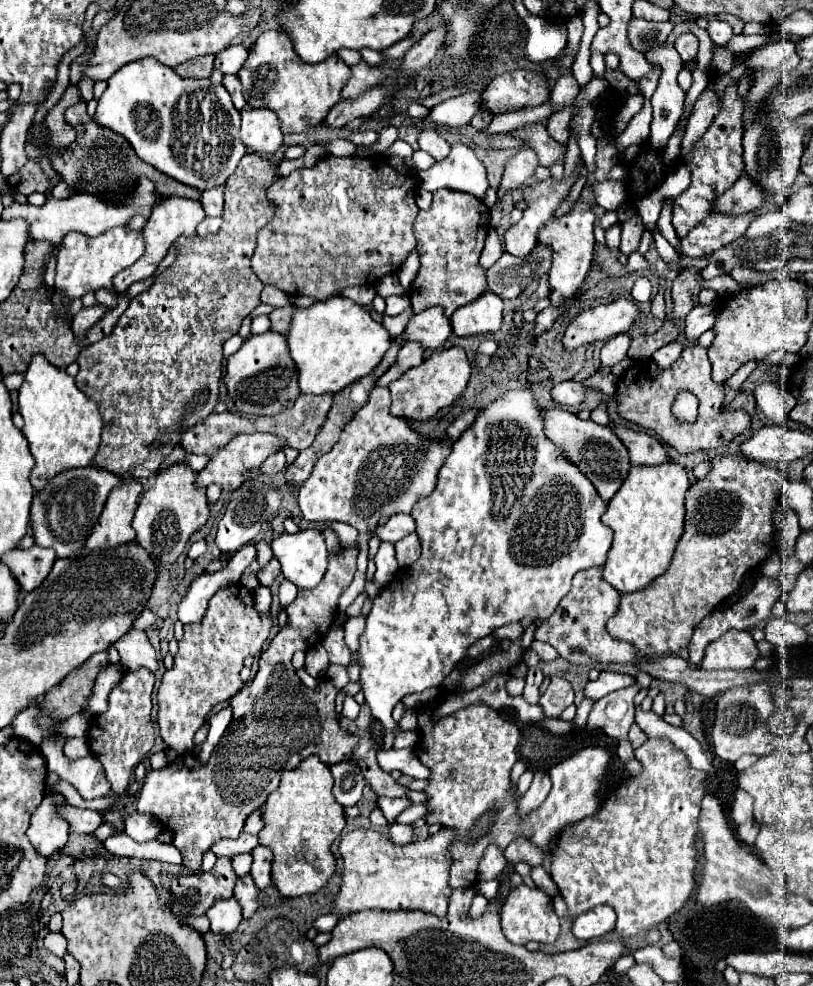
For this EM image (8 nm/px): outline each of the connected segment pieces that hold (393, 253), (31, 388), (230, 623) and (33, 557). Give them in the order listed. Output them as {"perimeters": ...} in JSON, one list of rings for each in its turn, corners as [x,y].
{"perimeters":[[[[326,156],[322,158],[314,168],[304,168],[304,170],[296,170],[290,176],[280,178],[278,182],[274,182],[268,188],[268,198],[276,204],[276,216],[270,224],[264,226],[264,230],[258,232],[258,246],[254,250],[252,256],[252,270],[256,272],[256,276],[264,282],[264,284],[274,284],[280,290],[294,294],[294,296],[310,296],[316,300],[328,300],[332,296],[338,296],[340,290],[348,288],[348,286],[376,286],[376,282],[390,272],[396,272],[402,262],[410,256],[410,252],[416,246],[414,234],[412,234],[412,222],[418,214],[418,206],[416,206],[416,190],[418,190],[418,180],[416,180],[416,172],[410,170],[408,174],[400,174],[394,166],[390,166],[388,158],[384,156],[348,156],[348,158],[338,158],[338,156]]],[[[34,354],[28,370],[24,372],[24,382],[18,390],[18,412],[24,418],[22,434],[30,444],[30,452],[36,466],[30,472],[32,486],[42,490],[48,478],[56,476],[64,468],[88,466],[100,444],[102,420],[98,416],[98,406],[90,402],[82,390],[78,390],[72,376],[62,368],[52,366],[42,354]]],[[[234,584],[226,590],[218,590],[208,602],[204,618],[200,622],[192,622],[184,626],[184,636],[179,641],[178,654],[174,656],[174,666],[166,670],[158,688],[158,718],[156,720],[160,724],[162,738],[170,748],[174,748],[178,754],[186,754],[194,748],[192,738],[196,730],[204,724],[210,710],[216,704],[230,700],[244,686],[244,682],[238,676],[244,666],[244,658],[254,656],[262,650],[262,644],[268,638],[268,632],[270,632],[270,618],[264,618],[264,620],[258,618],[252,592],[246,590],[242,584]]],[[[32,546],[30,550],[18,548],[4,554],[2,562],[12,570],[12,574],[16,574],[14,578],[18,580],[20,588],[24,592],[30,592],[40,586],[40,582],[44,582],[44,578],[50,574],[52,562],[56,562],[56,552],[38,546]]]]}

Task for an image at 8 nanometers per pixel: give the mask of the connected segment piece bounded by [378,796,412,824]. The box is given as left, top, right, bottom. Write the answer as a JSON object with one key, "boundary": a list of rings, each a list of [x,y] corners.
{"boundary":[[[384,796],[378,798],[378,808],[384,812],[384,816],[386,816],[386,820],[388,820],[390,824],[392,824],[394,818],[396,818],[402,810],[406,810],[410,804],[412,804],[410,798],[384,798]]]}

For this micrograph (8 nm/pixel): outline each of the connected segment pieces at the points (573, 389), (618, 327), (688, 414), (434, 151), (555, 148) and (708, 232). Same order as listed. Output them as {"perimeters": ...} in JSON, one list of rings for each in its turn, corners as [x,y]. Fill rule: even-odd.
{"perimeters":[[[[566,380],[566,382],[560,382],[558,386],[554,386],[552,390],[552,398],[564,406],[570,406],[570,408],[576,408],[584,402],[584,392],[590,388],[590,382],[584,380],[584,382],[574,382],[574,380]]],[[[616,300],[606,306],[598,306],[578,314],[564,336],[564,346],[574,350],[582,344],[594,344],[598,340],[610,340],[624,334],[640,318],[640,308],[634,300]]],[[[682,390],[676,396],[672,412],[680,422],[694,422],[696,414],[698,414],[698,398],[694,398],[690,392]]],[[[422,130],[418,136],[418,144],[420,144],[420,150],[428,152],[434,160],[442,160],[450,152],[450,144],[434,130]]],[[[542,118],[538,122],[532,122],[532,124],[526,124],[522,128],[516,128],[516,130],[508,132],[516,142],[534,150],[536,156],[538,156],[538,162],[542,166],[554,164],[560,158],[560,154],[564,152],[564,148],[550,138],[548,120],[550,118]]],[[[712,214],[706,218],[700,226],[696,226],[684,240],[682,240],[682,252],[692,258],[700,258],[712,250],[718,250],[732,240],[740,238],[750,222],[758,216],[754,214],[742,214],[742,216],[730,216],[730,214]]]]}

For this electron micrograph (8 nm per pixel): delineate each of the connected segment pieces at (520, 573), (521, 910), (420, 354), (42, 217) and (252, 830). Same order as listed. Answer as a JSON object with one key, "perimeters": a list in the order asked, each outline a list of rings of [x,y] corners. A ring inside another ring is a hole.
{"perimeters":[[[[528,390],[506,392],[496,402],[492,402],[488,408],[478,412],[474,426],[470,430],[466,430],[460,440],[456,440],[450,456],[446,458],[444,466],[440,468],[440,478],[438,478],[436,490],[428,498],[420,500],[412,510],[412,518],[416,520],[416,534],[420,536],[420,542],[422,542],[420,560],[408,568],[402,568],[398,572],[398,576],[392,580],[392,584],[384,586],[384,590],[376,596],[372,610],[366,616],[366,630],[360,636],[360,648],[358,648],[360,686],[362,686],[362,692],[366,696],[368,706],[372,708],[372,716],[382,724],[382,750],[392,750],[392,746],[394,746],[394,738],[396,738],[398,730],[394,728],[392,708],[400,702],[400,698],[404,694],[422,692],[426,688],[440,686],[442,680],[458,664],[458,660],[462,660],[466,656],[468,646],[472,646],[476,640],[488,636],[494,628],[518,622],[522,618],[530,618],[532,622],[548,618],[556,610],[558,602],[568,594],[572,576],[578,570],[586,570],[592,566],[604,566],[604,562],[606,562],[606,554],[612,546],[612,530],[608,526],[604,526],[600,520],[602,514],[606,512],[606,502],[598,496],[592,482],[588,482],[588,478],[584,478],[584,474],[576,466],[568,464],[556,448],[550,448],[550,440],[544,436],[542,428],[544,426],[542,426],[542,418],[540,418],[540,406],[536,404],[534,396]]],[[[526,884],[514,888],[508,894],[500,916],[502,916],[502,920],[500,920],[502,922],[502,932],[512,944],[524,946],[530,940],[546,944],[546,942],[554,942],[560,934],[560,922],[558,922],[558,916],[554,912],[554,908],[552,908],[552,898],[546,896],[538,888],[528,888]]],[[[406,342],[406,344],[400,348],[394,366],[380,376],[380,384],[390,384],[392,380],[396,380],[396,378],[398,378],[400,374],[404,374],[406,370],[422,364],[422,360],[424,360],[424,350],[422,350],[416,342]]],[[[140,178],[132,198],[128,198],[124,204],[118,204],[118,206],[112,202],[104,202],[104,200],[90,196],[90,194],[76,194],[66,200],[56,200],[54,196],[50,196],[42,208],[36,208],[32,204],[22,206],[22,204],[14,202],[10,208],[4,208],[2,218],[4,220],[24,218],[28,222],[28,234],[32,240],[50,240],[54,246],[58,246],[58,242],[68,232],[82,232],[88,236],[96,236],[96,234],[102,234],[104,230],[110,230],[114,226],[124,226],[134,214],[148,218],[156,202],[158,202],[158,198],[154,196],[154,184],[148,178]]],[[[256,810],[256,812],[252,812],[250,816],[248,816],[248,820],[246,820],[246,826],[244,826],[244,832],[246,834],[258,834],[260,830],[262,830],[262,818],[260,818],[260,810]]]]}

